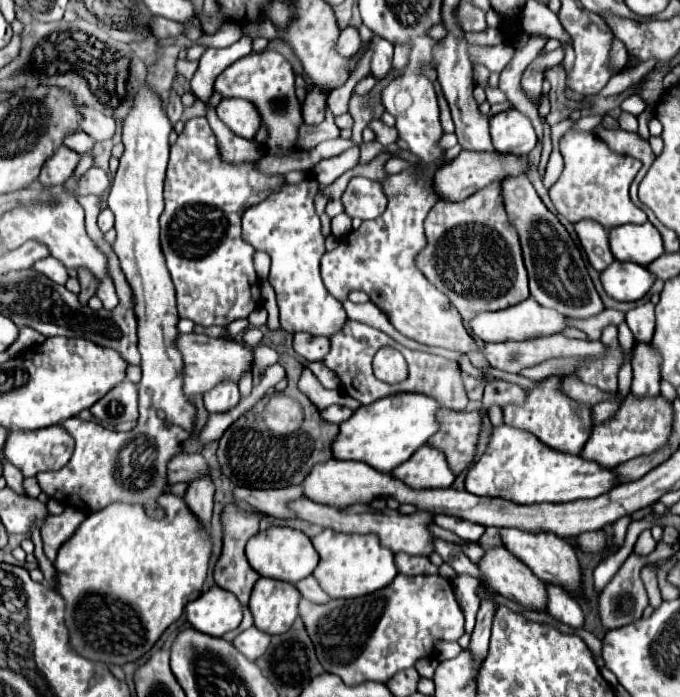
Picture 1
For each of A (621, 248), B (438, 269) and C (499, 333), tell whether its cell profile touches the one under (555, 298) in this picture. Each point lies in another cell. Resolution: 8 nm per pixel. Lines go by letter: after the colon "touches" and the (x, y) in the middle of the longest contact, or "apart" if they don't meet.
A: apart
B: touches (518, 238)
C: touches (547, 307)

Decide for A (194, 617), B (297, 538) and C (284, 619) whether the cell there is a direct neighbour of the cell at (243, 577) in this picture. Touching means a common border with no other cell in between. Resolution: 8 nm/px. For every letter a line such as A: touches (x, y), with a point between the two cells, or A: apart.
A: touches (232, 593)
B: touches (246, 555)
C: touches (251, 591)

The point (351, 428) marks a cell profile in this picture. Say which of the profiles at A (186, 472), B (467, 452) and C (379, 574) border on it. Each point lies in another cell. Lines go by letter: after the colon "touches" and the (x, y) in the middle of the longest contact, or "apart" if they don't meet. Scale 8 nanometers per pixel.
A: apart
B: touches (438, 428)
C: apart

